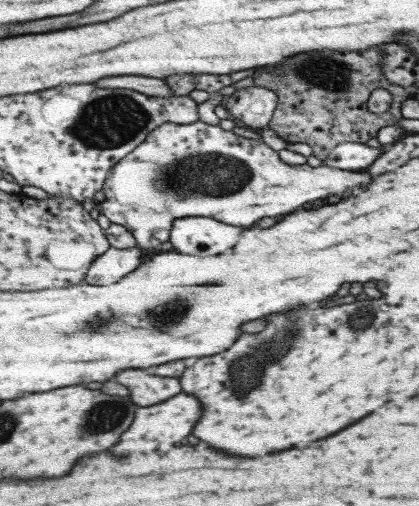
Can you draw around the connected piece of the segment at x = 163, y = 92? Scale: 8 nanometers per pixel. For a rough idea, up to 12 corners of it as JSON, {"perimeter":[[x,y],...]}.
{"perimeter":[[124,75],[99,79],[101,89],[175,96],[161,78]]}

